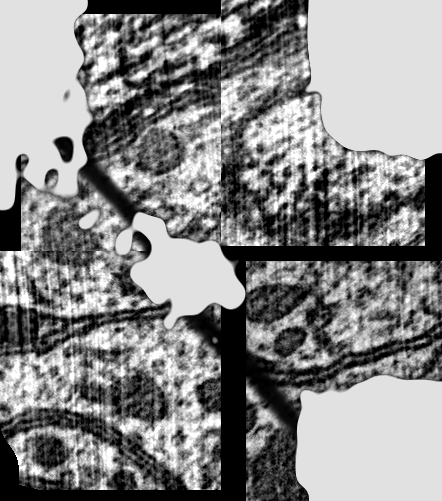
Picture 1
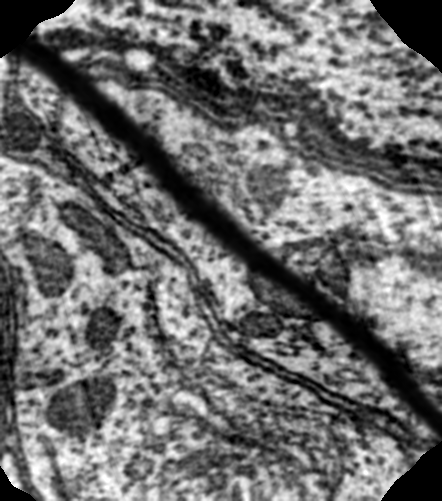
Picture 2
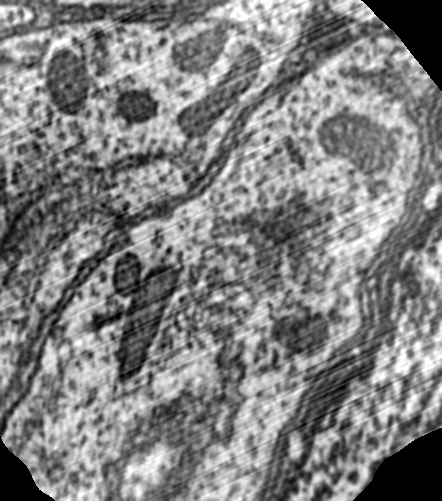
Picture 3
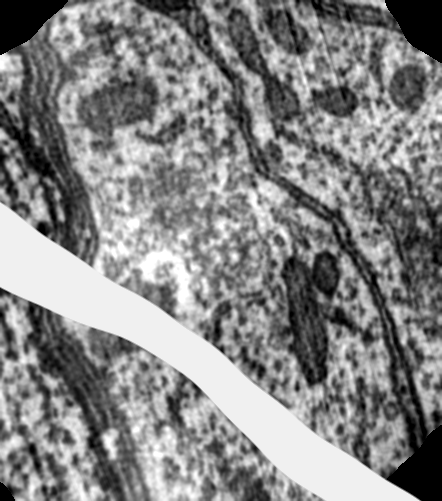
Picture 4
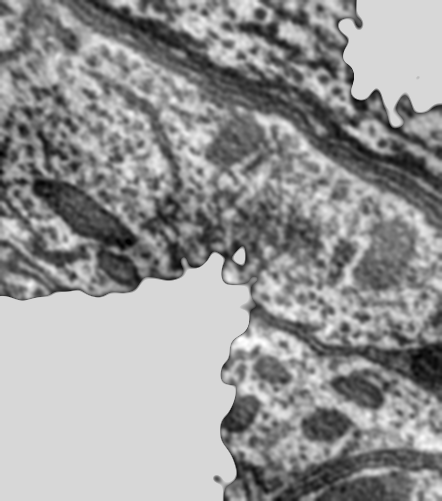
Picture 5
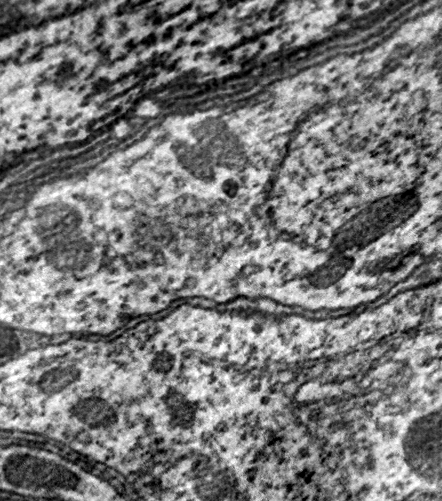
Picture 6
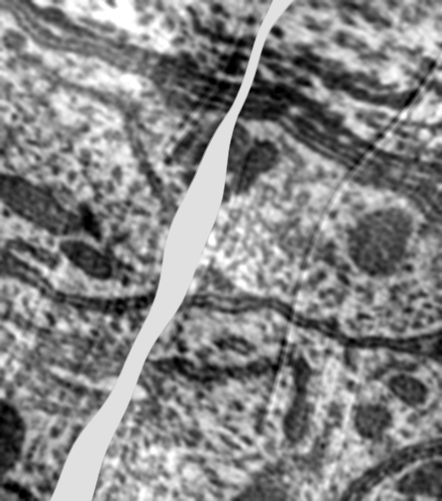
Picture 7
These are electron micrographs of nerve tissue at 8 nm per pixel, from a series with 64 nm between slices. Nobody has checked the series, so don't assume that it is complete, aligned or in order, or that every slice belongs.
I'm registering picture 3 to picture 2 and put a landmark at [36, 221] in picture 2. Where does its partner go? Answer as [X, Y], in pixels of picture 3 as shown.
[237, 39]

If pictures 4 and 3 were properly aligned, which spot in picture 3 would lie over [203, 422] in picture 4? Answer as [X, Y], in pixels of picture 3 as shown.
[206, 412]

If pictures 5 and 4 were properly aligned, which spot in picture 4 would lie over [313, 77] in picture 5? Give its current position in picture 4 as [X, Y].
[19, 334]

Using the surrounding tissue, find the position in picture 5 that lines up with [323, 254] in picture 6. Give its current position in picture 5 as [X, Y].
[118, 243]

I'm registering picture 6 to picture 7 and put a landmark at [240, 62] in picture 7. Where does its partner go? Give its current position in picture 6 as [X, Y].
[198, 63]

